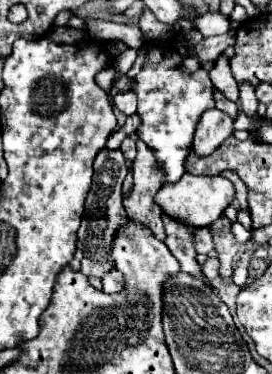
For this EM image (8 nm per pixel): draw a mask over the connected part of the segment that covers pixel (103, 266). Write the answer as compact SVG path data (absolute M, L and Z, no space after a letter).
M100 150L100 154L94 160L94 178L92 178L92 188L86 198L86 214L82 218L80 230L78 230L78 240L84 244L84 258L82 258L82 268L80 272L92 274L102 278L108 270L114 268L114 262L110 258L112 250L112 238L116 230L124 224L124 206L122 206L122 182L126 178L126 160L122 150Z

